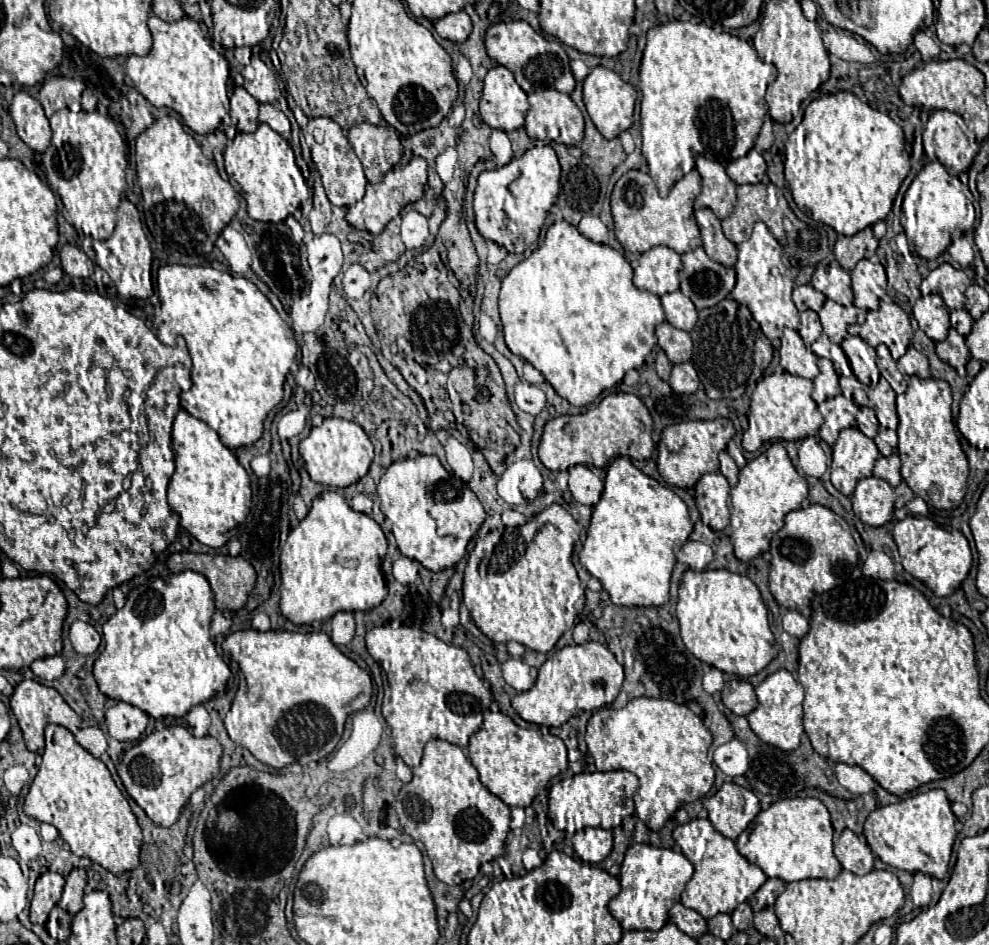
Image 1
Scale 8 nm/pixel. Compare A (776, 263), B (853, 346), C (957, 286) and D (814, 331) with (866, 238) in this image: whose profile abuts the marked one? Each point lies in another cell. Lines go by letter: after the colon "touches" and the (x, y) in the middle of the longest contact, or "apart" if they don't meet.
A: apart
B: apart
C: apart
D: apart

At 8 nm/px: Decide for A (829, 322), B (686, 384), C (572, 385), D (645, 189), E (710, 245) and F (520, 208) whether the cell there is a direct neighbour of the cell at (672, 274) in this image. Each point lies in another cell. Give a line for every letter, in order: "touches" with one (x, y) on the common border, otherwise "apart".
A: apart
B: apart
C: touches (641, 289)
D: touches (661, 245)
E: apart
F: apart

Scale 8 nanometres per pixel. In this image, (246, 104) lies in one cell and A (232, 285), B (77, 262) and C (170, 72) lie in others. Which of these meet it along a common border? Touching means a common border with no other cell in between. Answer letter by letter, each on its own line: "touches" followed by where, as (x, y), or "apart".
A: apart
B: apart
C: touches (229, 111)

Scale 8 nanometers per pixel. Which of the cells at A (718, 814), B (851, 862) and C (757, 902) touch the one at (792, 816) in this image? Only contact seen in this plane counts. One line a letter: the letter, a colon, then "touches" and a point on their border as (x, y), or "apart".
A: touches (748, 826)
B: touches (834, 853)
C: touches (778, 879)

